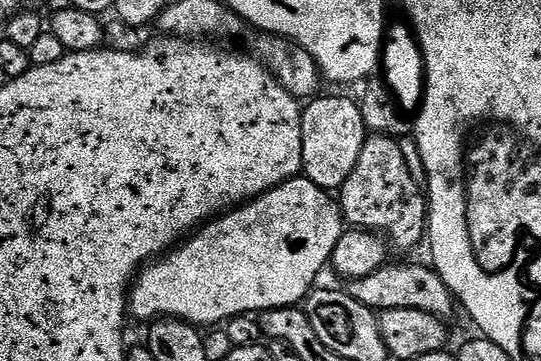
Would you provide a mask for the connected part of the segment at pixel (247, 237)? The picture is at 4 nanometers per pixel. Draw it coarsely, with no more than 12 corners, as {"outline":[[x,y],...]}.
{"outline":[[298,175],[202,224],[127,294],[144,323],[297,307],[343,232]]}

